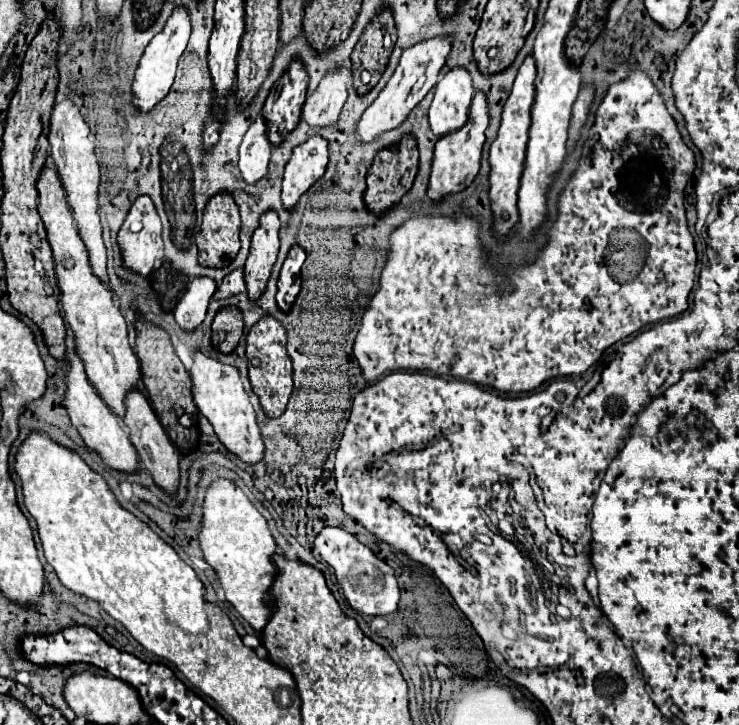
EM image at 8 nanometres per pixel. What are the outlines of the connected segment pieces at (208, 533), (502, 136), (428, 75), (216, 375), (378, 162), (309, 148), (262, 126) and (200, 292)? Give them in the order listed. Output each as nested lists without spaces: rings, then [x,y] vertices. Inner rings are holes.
[[[218,477],[206,489],[198,541],[204,559],[208,561],[208,565],[212,565],[220,579],[220,585],[226,593],[226,601],[230,601],[234,609],[256,631],[262,631],[268,621],[268,605],[264,605],[264,597],[276,575],[272,555],[278,551],[278,545],[268,529],[266,519],[232,479]]]
[[[532,53],[524,59],[524,63],[518,69],[518,77],[514,81],[512,93],[504,105],[502,111],[502,125],[498,129],[498,137],[490,147],[490,199],[492,199],[492,209],[494,209],[494,223],[496,223],[496,231],[500,237],[504,237],[510,227],[518,221],[518,207],[516,207],[516,199],[518,199],[518,185],[520,185],[520,177],[524,171],[524,159],[526,159],[526,145],[528,145],[528,129],[530,129],[530,109],[534,103],[534,79],[536,79],[536,63]],[[502,213],[508,213],[510,219],[508,223],[502,223],[500,217]]]
[[[436,35],[428,41],[420,41],[408,49],[404,49],[398,67],[394,69],[392,77],[388,79],[386,87],[378,93],[374,103],[364,111],[360,123],[358,123],[358,139],[360,141],[374,141],[380,133],[398,127],[410,109],[418,105],[426,93],[438,83],[438,73],[448,57],[448,49],[452,47],[452,35]]]
[[[196,349],[192,355],[190,377],[192,377],[194,405],[212,423],[212,427],[214,427],[218,439],[224,443],[224,447],[246,463],[258,463],[264,453],[264,443],[260,437],[260,429],[256,425],[256,413],[252,409],[250,395],[242,387],[238,369],[208,357],[202,349]]]
[[[404,135],[400,139],[400,143],[392,145],[392,147],[384,147],[376,153],[368,175],[366,175],[366,191],[364,191],[364,201],[366,205],[374,211],[374,213],[384,213],[390,205],[398,203],[402,199],[402,195],[412,187],[414,175],[418,171],[418,149],[416,149],[416,137],[412,135]]]
[[[312,135],[308,141],[292,149],[292,157],[284,171],[282,203],[284,207],[294,207],[304,191],[310,189],[326,171],[328,163],[328,141],[322,135]]]
[[[258,115],[240,145],[240,173],[246,183],[256,183],[266,175],[268,161],[270,161],[270,141],[268,141],[268,127],[262,115]]]
[[[196,277],[190,281],[186,293],[174,307],[176,321],[184,331],[194,331],[204,321],[208,301],[214,295],[214,291],[216,291],[216,281],[210,277]]]

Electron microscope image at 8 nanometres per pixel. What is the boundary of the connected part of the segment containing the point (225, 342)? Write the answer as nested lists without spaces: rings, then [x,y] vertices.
[[[222,307],[212,321],[212,343],[222,353],[230,353],[236,349],[240,337],[244,333],[244,321],[238,307]]]

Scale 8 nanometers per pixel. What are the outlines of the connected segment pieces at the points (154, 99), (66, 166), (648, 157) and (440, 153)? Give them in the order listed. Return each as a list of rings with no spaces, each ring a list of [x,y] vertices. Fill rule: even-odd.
[[[176,5],[172,9],[172,15],[168,17],[164,29],[154,35],[154,39],[150,41],[150,45],[146,47],[140,65],[136,69],[136,77],[134,77],[134,85],[132,85],[132,93],[134,93],[134,103],[138,109],[142,111],[150,111],[158,101],[162,101],[166,97],[166,93],[170,91],[170,85],[174,81],[176,75],[176,63],[180,59],[180,55],[186,49],[190,37],[190,13],[186,5]]]
[[[64,99],[62,103],[54,105],[52,117],[50,117],[50,157],[56,163],[56,171],[60,175],[60,181],[66,191],[66,201],[72,213],[72,219],[76,221],[76,229],[88,249],[88,259],[92,265],[92,271],[104,285],[108,285],[108,273],[106,273],[106,247],[102,241],[102,223],[98,217],[98,183],[100,183],[100,171],[98,161],[94,155],[94,141],[90,137],[90,129],[84,123],[78,107],[74,107],[72,101]]]
[[[630,69],[626,79],[622,79],[622,81],[608,87],[608,91],[606,91],[606,95],[604,95],[604,99],[602,99],[602,103],[596,111],[596,119],[594,119],[592,127],[596,131],[596,141],[592,145],[590,157],[588,159],[580,157],[576,171],[568,179],[566,187],[560,191],[560,195],[558,195],[558,217],[546,231],[546,235],[548,235],[546,245],[538,251],[534,263],[510,269],[506,277],[501,270],[497,274],[492,272],[487,264],[486,253],[480,246],[480,217],[476,213],[466,213],[464,209],[458,209],[452,215],[424,215],[424,213],[418,213],[418,211],[410,209],[408,219],[402,225],[398,225],[390,235],[390,243],[388,243],[388,249],[386,249],[386,255],[384,255],[384,267],[382,267],[382,273],[380,273],[378,291],[370,297],[370,301],[366,305],[366,311],[362,315],[362,323],[360,323],[360,331],[358,331],[356,341],[354,341],[354,357],[358,359],[360,369],[362,369],[362,377],[366,381],[376,381],[376,379],[380,379],[380,377],[384,377],[392,371],[432,371],[436,375],[454,375],[458,379],[474,381],[478,385],[492,387],[492,389],[496,389],[500,393],[508,393],[508,395],[528,393],[528,391],[534,391],[536,387],[540,387],[542,383],[546,383],[550,379],[584,373],[616,341],[626,339],[628,335],[632,335],[632,333],[636,333],[636,331],[640,331],[640,329],[644,329],[652,323],[676,317],[676,315],[680,315],[688,309],[688,295],[694,287],[694,277],[696,277],[694,239],[692,239],[692,235],[688,231],[688,225],[686,225],[684,197],[668,197],[668,193],[684,193],[684,187],[686,187],[686,183],[690,181],[690,177],[696,169],[696,159],[694,159],[692,149],[684,143],[684,139],[678,131],[678,123],[668,113],[660,93],[656,93],[656,87],[652,85],[652,79],[648,77],[646,71],[640,71],[640,69]],[[614,231],[616,231],[616,247],[612,245],[612,251],[614,249],[616,251],[612,253],[612,269],[616,269],[616,275],[612,275],[614,271],[610,271],[604,263],[604,251],[608,247],[610,235]],[[506,280],[510,280],[514,285],[514,289],[511,291],[500,290],[499,285]],[[568,307],[580,307],[578,311],[584,315],[582,321],[576,323],[574,317],[570,319]]]
[[[478,91],[472,99],[466,125],[460,127],[458,131],[446,133],[444,137],[440,137],[436,141],[432,173],[430,173],[430,185],[428,185],[428,197],[438,201],[444,195],[458,193],[458,191],[466,189],[472,183],[472,179],[476,177],[476,173],[480,169],[480,153],[482,153],[482,145],[484,145],[484,131],[488,127],[488,119],[490,119],[490,113],[488,113],[486,95],[482,91]]]

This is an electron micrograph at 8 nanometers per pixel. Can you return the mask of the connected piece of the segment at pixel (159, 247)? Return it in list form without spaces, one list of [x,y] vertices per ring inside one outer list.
[[[140,195],[120,233],[118,233],[118,243],[120,243],[120,249],[122,249],[122,259],[124,259],[124,267],[140,273],[140,275],[150,275],[154,269],[158,269],[162,265],[162,259],[164,259],[164,245],[162,245],[162,221],[156,213],[156,207],[152,203],[152,199],[148,195]]]

